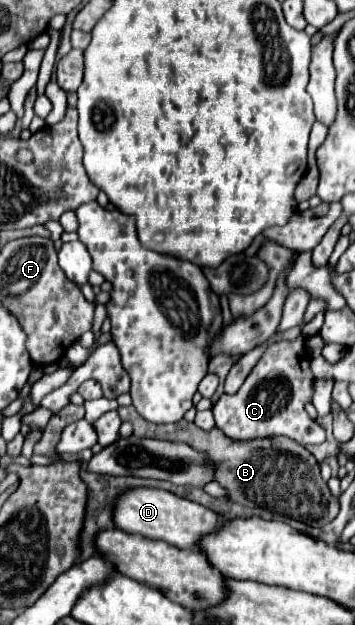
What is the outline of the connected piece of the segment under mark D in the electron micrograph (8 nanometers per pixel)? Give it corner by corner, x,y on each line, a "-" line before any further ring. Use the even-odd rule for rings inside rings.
140,487
126,491
120,497
120,501
116,501
114,523
118,525
118,529
126,533
142,535
146,539
160,539
178,549
190,549
202,553
202,539
220,529
222,517
216,511
198,505
194,501
182,499
170,491

